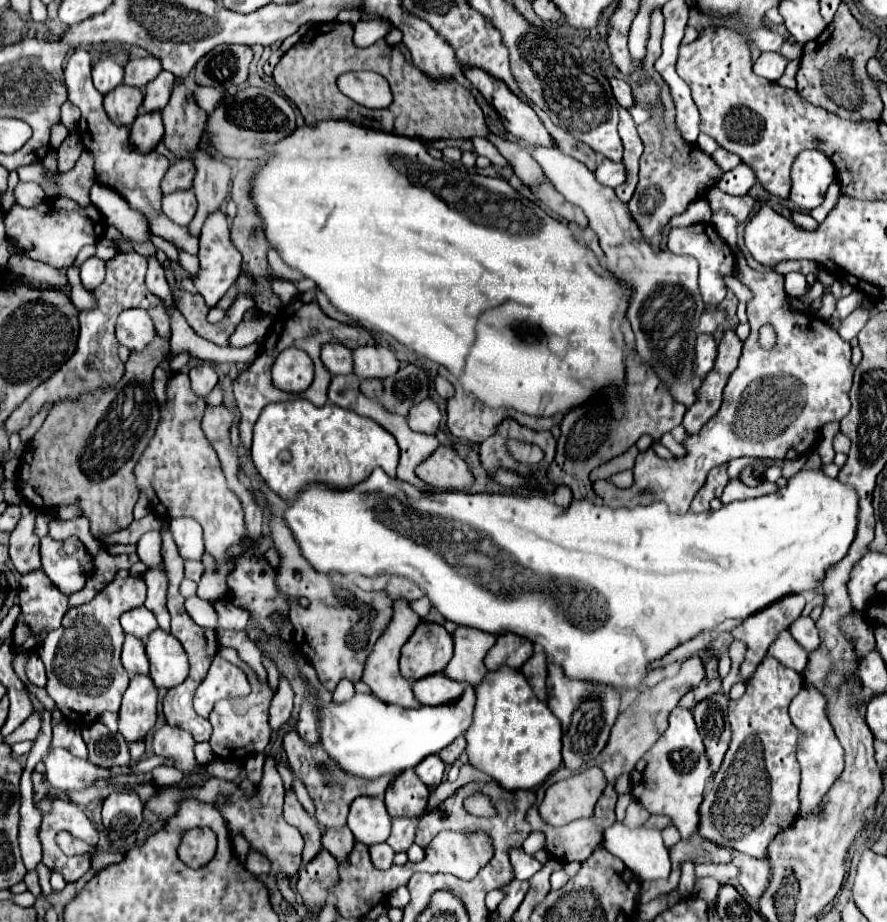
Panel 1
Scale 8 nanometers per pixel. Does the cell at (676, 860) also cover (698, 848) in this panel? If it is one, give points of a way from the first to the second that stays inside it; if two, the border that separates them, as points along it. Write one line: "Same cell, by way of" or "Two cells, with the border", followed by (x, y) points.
Same cell, by way of (684, 849)

